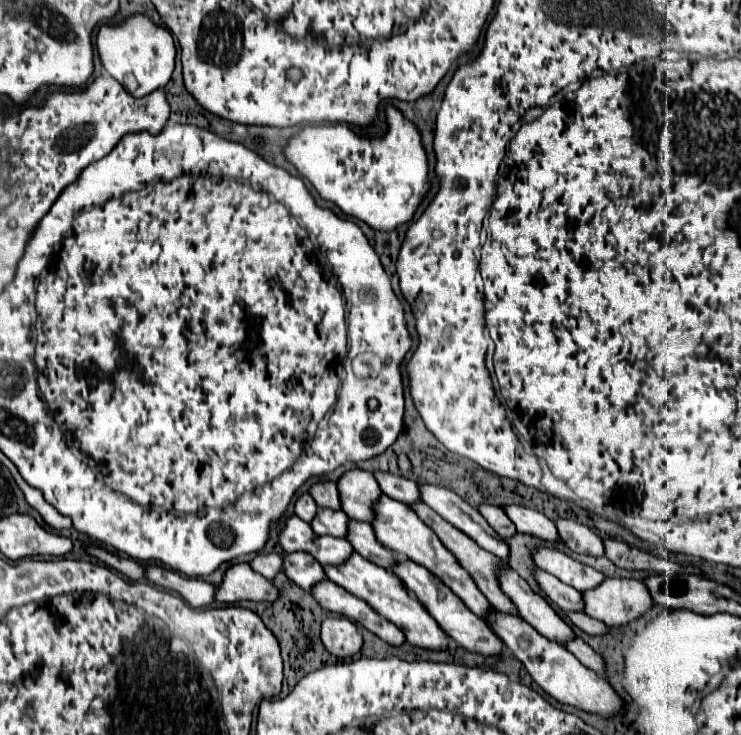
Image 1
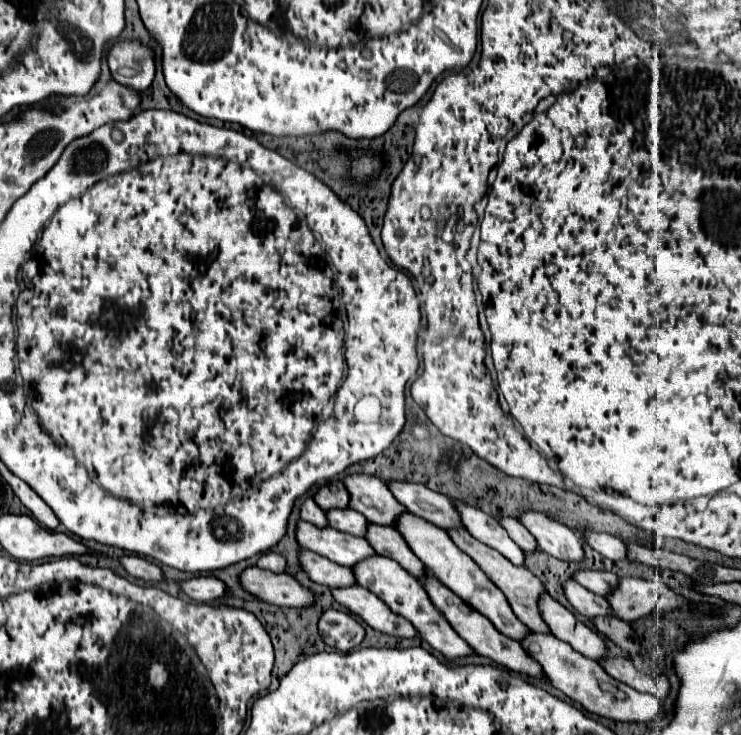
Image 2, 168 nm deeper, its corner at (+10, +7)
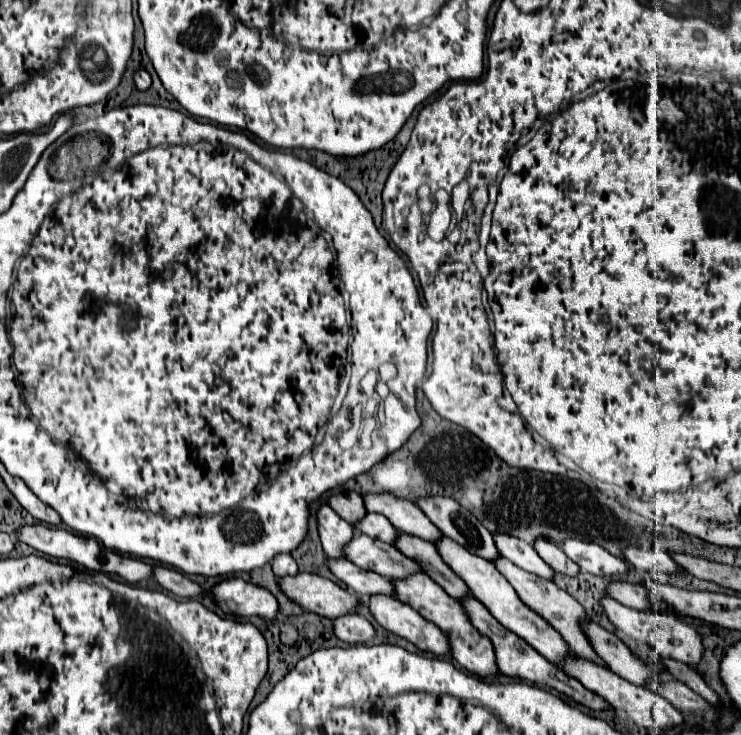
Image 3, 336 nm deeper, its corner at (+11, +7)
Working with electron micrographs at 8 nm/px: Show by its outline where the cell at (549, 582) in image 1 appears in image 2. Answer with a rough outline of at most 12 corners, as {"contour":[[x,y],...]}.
{"contour":[[562,582],[566,600],[586,618],[610,614],[602,596]]}

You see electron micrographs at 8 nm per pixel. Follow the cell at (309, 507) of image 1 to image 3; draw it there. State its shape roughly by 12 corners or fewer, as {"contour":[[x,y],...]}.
{"contour":[[329,506],[319,508],[321,542],[329,558],[345,558],[355,528]]}

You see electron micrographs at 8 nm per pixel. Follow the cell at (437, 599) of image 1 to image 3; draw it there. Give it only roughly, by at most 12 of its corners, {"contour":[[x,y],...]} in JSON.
{"contour":[[461,600],[479,632],[493,640],[505,676],[555,688],[591,710],[611,706],[577,684],[479,600]]}

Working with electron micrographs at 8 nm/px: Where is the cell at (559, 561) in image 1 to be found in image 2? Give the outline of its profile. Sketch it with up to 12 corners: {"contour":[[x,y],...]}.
{"contour":[[578,570],[572,578],[590,592],[608,594],[618,582],[604,570]]}

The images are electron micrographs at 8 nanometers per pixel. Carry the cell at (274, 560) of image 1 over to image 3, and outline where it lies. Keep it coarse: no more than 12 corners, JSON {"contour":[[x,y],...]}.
{"contour":[[291,554],[273,560],[275,576],[295,576],[299,572]]}

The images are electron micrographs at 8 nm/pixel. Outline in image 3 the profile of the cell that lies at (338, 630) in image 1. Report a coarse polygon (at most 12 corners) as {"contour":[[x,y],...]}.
{"contour":[[359,614],[333,620],[337,638],[367,644],[373,624]]}

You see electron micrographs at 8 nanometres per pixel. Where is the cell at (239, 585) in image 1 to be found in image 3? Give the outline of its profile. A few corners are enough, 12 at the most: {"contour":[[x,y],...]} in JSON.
{"contour":[[317,574],[279,578],[309,612],[335,620],[361,600]]}

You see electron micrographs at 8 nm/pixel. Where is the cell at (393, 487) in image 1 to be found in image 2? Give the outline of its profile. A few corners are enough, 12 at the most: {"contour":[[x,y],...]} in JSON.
{"contour":[[386,482],[414,516],[462,526],[450,498],[414,482]]}

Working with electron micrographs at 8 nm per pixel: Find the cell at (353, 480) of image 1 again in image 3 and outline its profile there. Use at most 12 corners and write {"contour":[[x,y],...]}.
{"contour":[[363,496],[401,532],[439,542],[443,532],[409,500]]}

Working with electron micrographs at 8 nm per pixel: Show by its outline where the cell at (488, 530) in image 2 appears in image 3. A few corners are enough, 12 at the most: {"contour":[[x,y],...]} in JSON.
{"contour":[[495,534],[501,556],[515,566],[553,578],[535,548],[515,536]]}

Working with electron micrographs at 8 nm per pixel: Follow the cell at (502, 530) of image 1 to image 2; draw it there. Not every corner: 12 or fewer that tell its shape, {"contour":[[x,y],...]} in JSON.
{"contour":[[498,516],[500,526],[524,550],[538,548],[534,536],[510,516]]}

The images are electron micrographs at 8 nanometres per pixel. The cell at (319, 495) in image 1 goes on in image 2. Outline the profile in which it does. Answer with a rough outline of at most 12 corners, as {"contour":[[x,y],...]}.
{"contour":[[328,482],[314,494],[322,510],[346,508],[342,482]]}

